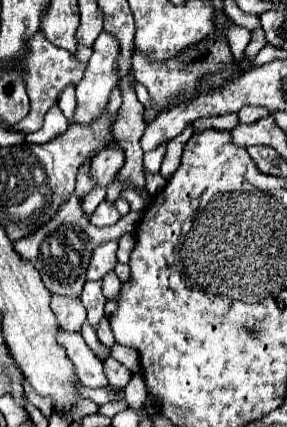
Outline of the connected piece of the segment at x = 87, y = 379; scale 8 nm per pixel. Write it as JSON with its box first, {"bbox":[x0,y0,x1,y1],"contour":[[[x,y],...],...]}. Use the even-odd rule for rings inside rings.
{"bbox":[57,327,107,387],"contour":[[[59,327],[57,343],[65,347],[67,357],[75,363],[75,375],[85,387],[107,387],[107,377],[103,373],[103,361],[89,349],[79,331],[65,331]]]}

